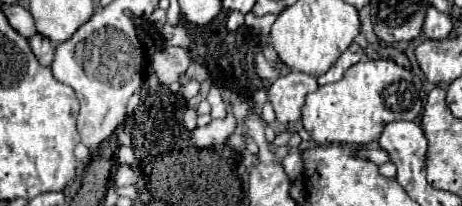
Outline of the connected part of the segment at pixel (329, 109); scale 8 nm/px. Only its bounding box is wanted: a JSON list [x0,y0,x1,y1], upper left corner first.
[302,60,422,144]

